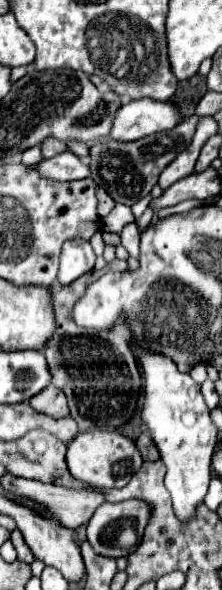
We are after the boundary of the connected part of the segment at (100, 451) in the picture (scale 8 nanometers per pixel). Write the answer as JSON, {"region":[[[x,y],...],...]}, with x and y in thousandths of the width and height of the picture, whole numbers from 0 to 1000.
{"region":[[[401,729],[347,736],[302,759],[302,790],[329,810],[446,827],[554,827],[590,807],[635,793],[644,780],[599,746],[536,732]]]}

